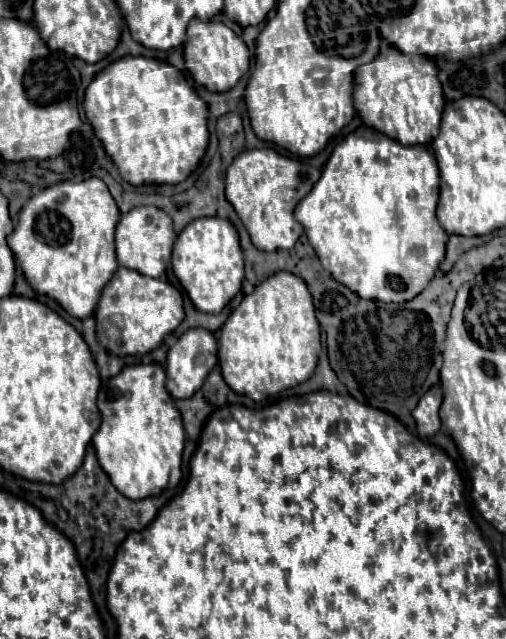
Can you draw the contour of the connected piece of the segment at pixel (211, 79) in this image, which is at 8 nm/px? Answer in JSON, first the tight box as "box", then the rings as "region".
{"box":[184,19,250,93],"region":[[[200,19],[190,21],[184,59],[186,59],[186,69],[192,73],[194,81],[198,85],[204,85],[212,93],[230,91],[250,67],[248,47],[232,29],[228,29],[220,21],[208,21],[208,23]]]}

